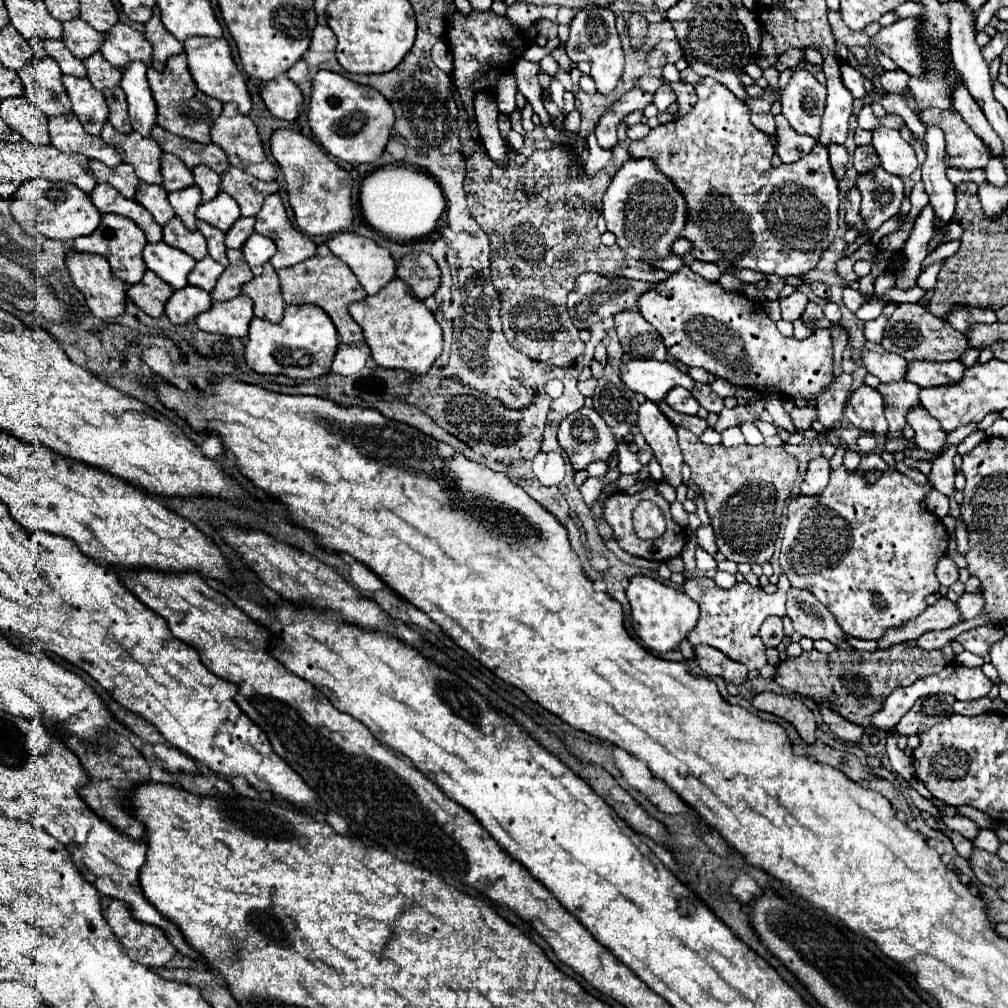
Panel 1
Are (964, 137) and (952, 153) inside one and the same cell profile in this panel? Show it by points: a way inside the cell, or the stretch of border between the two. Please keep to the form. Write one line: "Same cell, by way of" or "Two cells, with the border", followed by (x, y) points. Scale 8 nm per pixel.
Same cell, by way of (955, 144)

